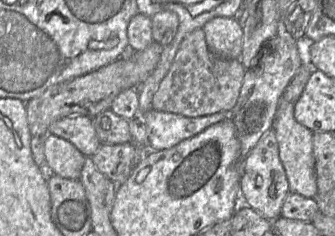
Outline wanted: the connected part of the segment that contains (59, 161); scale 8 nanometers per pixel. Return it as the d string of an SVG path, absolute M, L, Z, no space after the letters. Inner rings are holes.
M49 133L44 142L45 161L58 175L66 179L79 179L84 156L72 143Z

